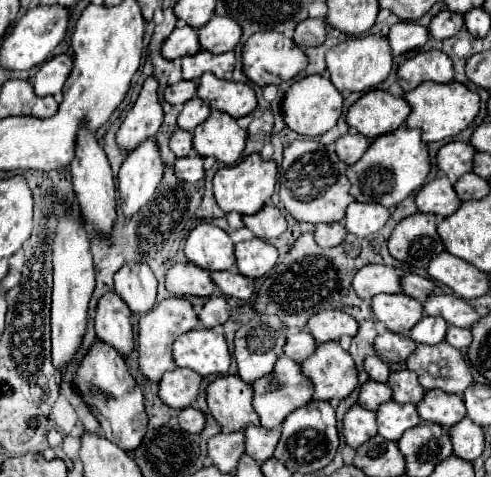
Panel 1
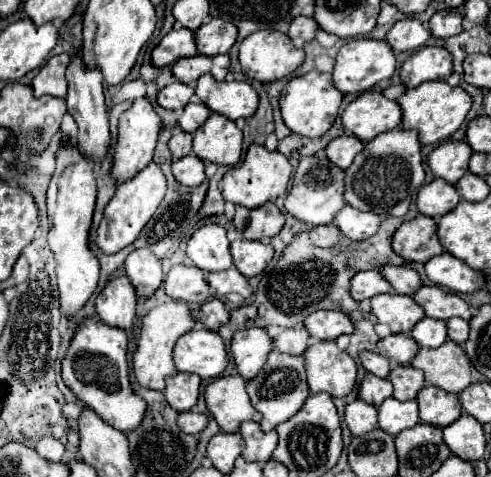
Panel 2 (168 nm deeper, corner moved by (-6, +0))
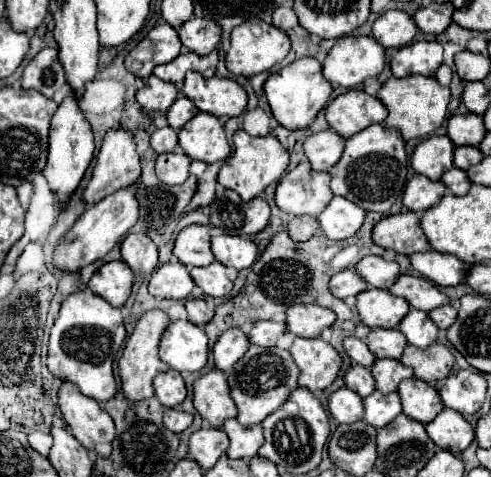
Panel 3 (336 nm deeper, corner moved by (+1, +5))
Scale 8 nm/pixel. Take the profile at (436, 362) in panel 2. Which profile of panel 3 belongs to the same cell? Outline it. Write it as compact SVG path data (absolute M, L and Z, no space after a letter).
M441 343L429 345L427 349L415 349L413 345L407 345L401 363L413 367L415 377L427 383L441 381L441 377L449 377L449 373L455 371L453 353Z

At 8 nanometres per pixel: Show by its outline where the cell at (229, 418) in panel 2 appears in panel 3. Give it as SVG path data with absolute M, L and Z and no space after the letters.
M219 369L195 379L193 405L199 415L217 429L225 423L225 419L237 417L237 405L233 405L229 383L225 381L225 373Z

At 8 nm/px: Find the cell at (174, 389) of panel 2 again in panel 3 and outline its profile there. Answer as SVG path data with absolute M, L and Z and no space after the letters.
M165 371L159 373L153 379L153 387L155 387L155 397L165 405L165 407L177 407L179 403L183 403L187 389L185 389L185 381L181 377L181 373L177 371Z

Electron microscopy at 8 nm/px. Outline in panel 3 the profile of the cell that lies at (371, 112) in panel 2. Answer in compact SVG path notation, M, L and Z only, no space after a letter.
M351 89L329 103L325 117L331 129L349 139L373 123L383 123L387 109L377 97L367 95L363 89Z

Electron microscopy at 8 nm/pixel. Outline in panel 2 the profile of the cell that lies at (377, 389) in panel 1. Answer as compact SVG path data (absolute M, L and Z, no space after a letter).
M366 374L358 386L358 398L372 406L380 406L390 396L392 396L392 384L374 374Z

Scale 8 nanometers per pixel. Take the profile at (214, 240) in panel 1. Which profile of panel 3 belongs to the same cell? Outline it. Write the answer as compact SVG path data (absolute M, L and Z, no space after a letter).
M189 225L185 227L177 239L173 253L183 265L205 267L215 261L211 251L211 225Z

